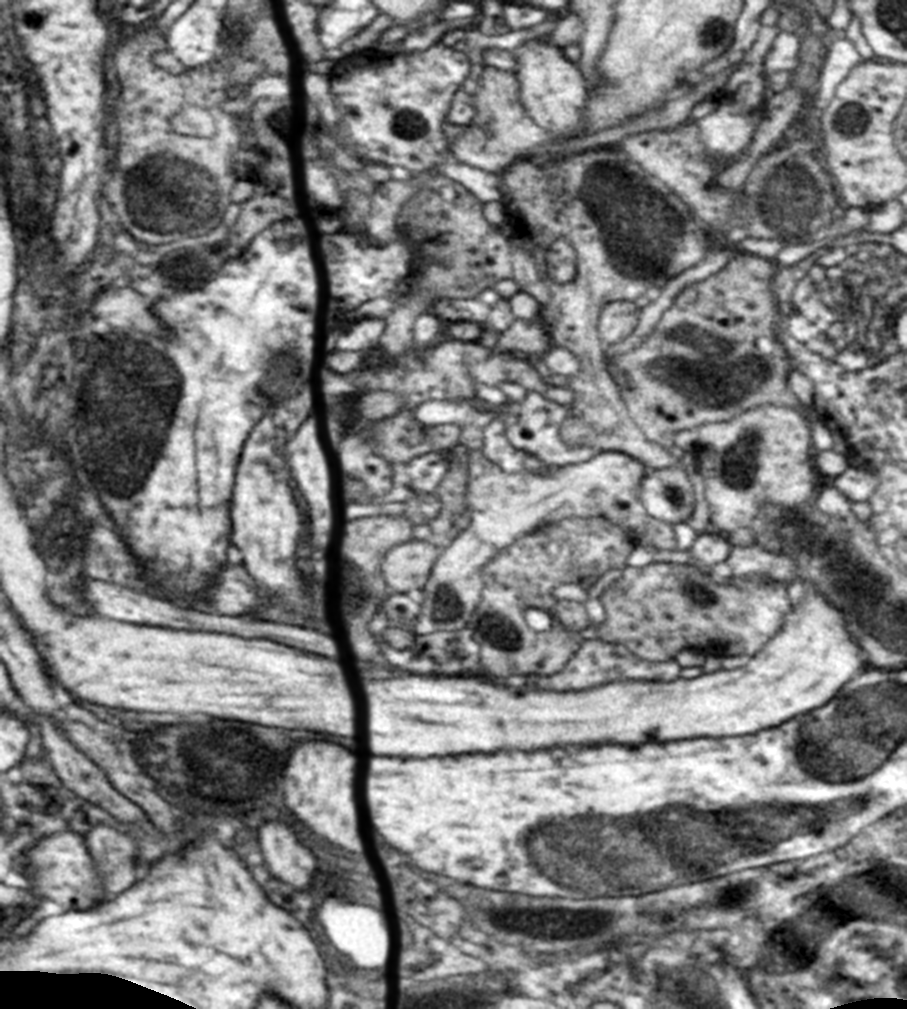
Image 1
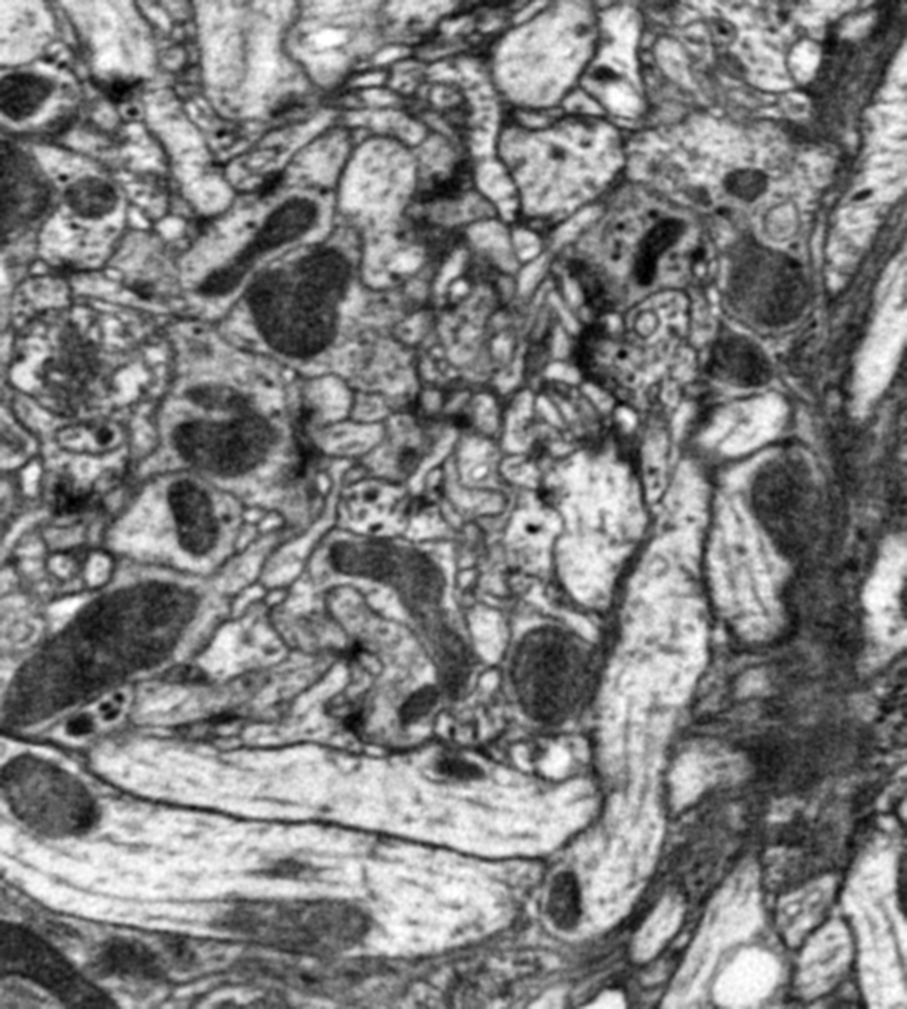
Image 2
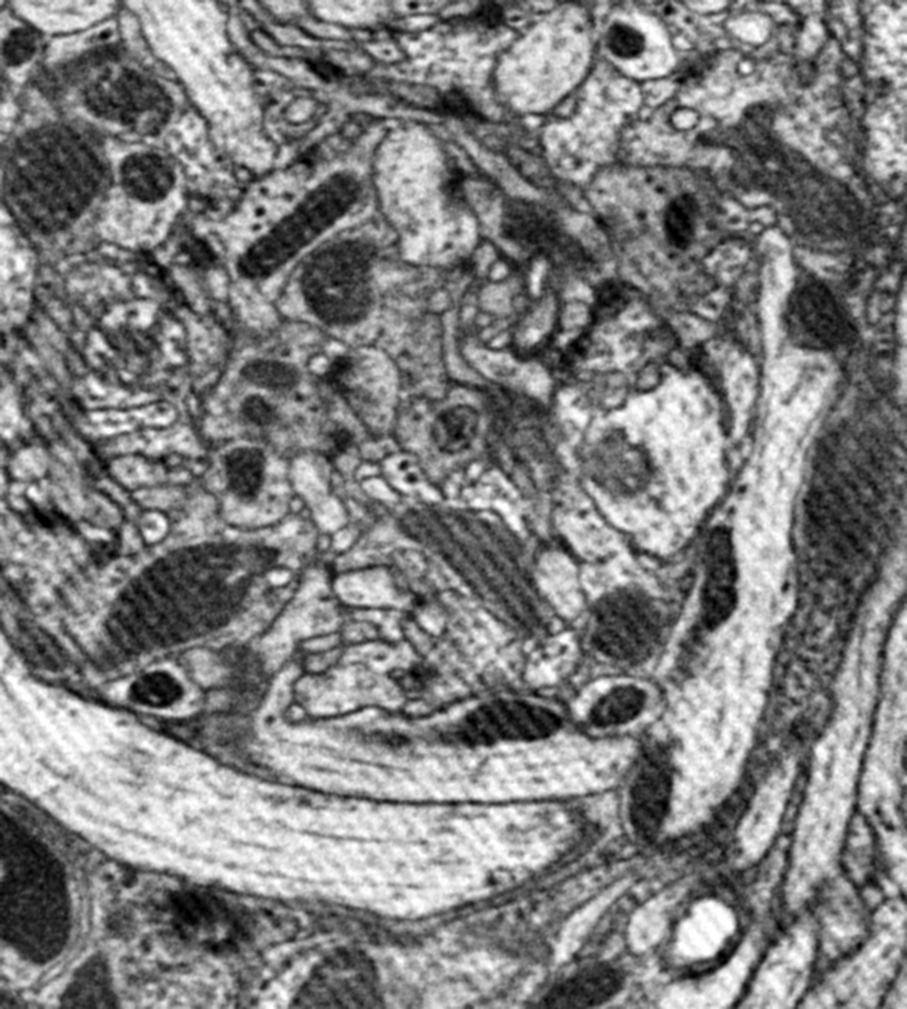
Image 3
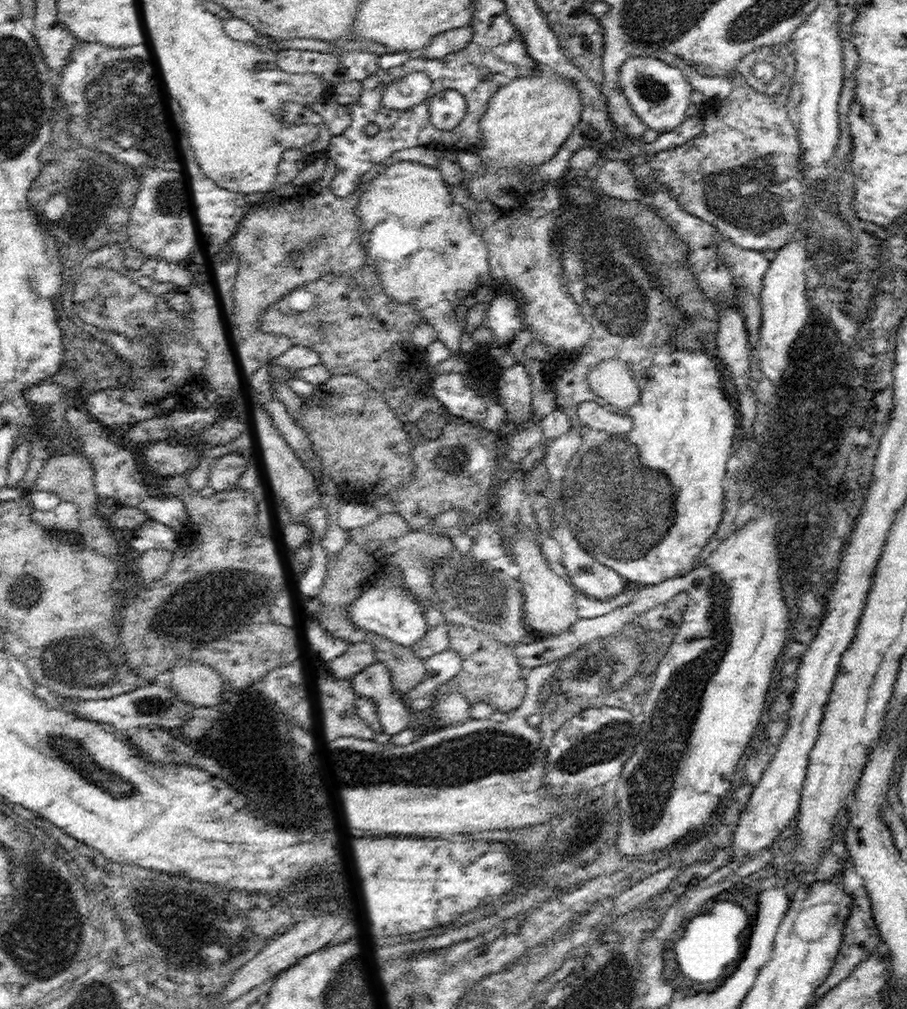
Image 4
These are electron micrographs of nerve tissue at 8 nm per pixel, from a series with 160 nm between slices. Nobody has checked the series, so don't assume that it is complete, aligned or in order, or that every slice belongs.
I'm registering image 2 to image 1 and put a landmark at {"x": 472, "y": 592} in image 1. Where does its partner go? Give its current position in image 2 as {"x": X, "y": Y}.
{"x": 438, "y": 669}

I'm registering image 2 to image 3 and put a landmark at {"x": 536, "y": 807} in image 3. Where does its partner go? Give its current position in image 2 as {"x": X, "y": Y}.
{"x": 463, "y": 858}

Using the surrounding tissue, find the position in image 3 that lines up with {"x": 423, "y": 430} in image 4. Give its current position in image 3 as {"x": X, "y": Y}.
{"x": 428, "y": 397}

